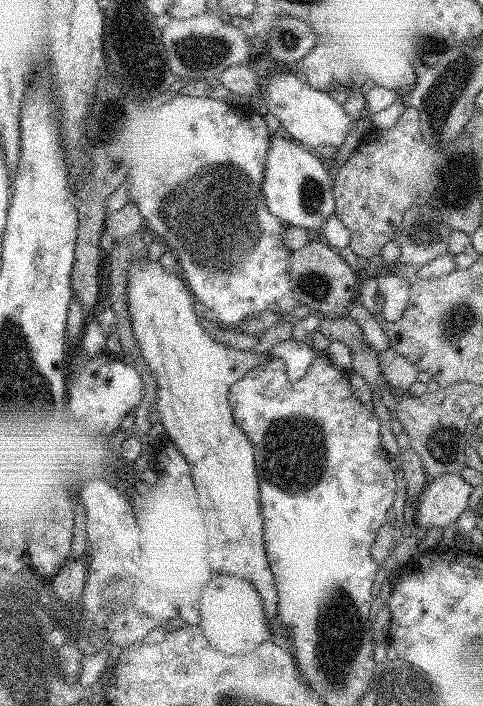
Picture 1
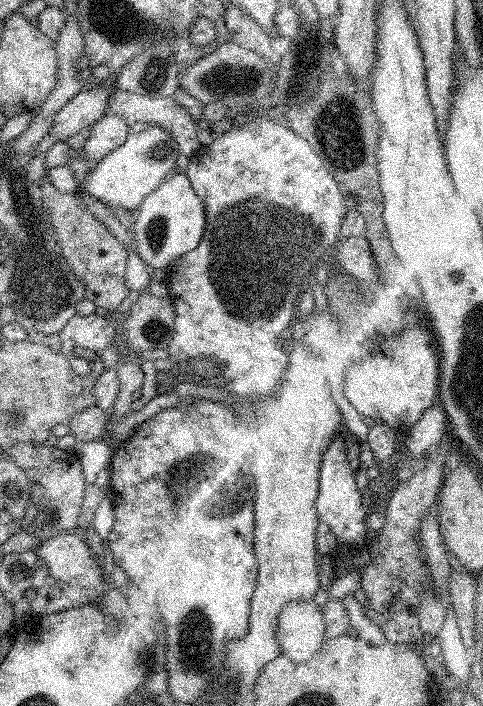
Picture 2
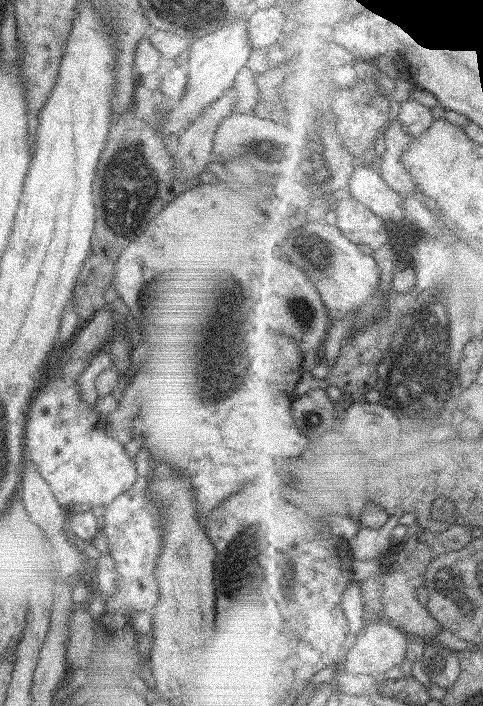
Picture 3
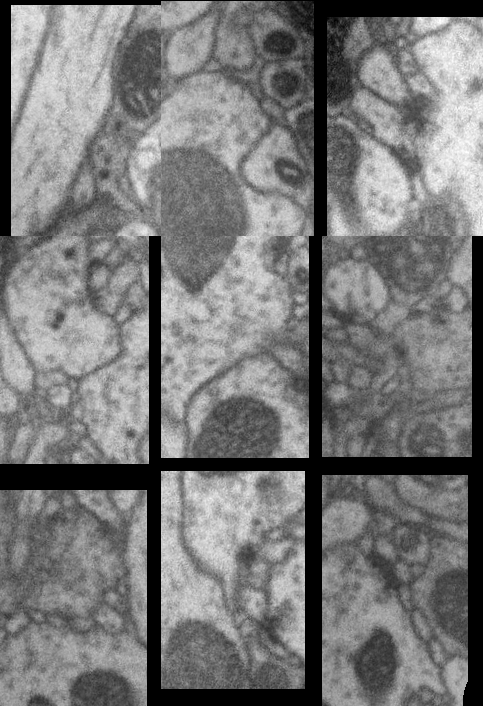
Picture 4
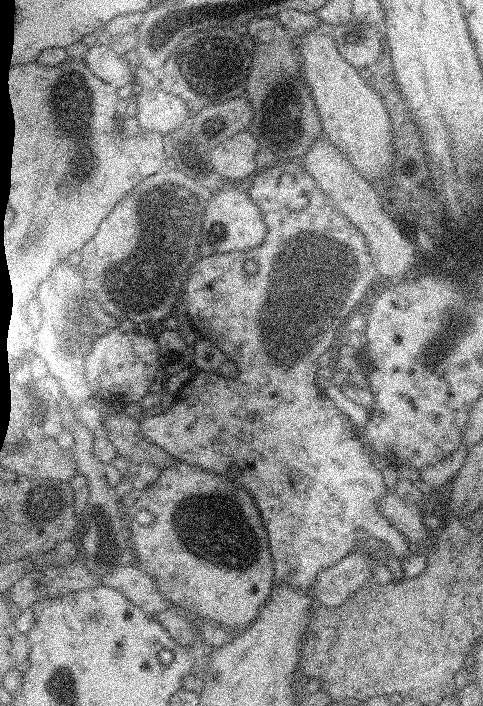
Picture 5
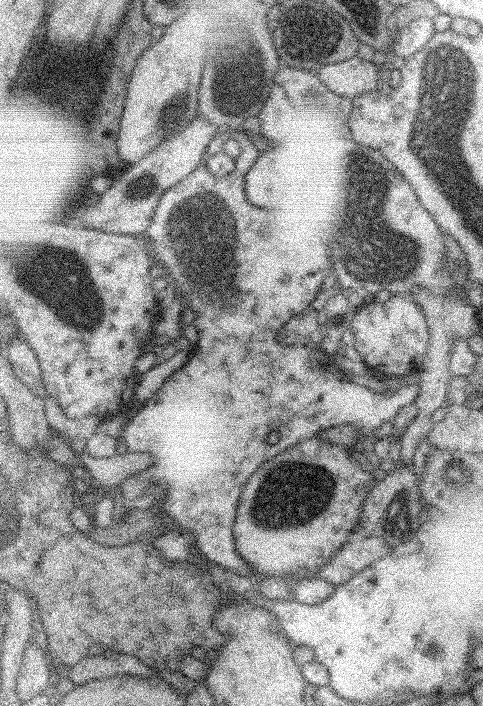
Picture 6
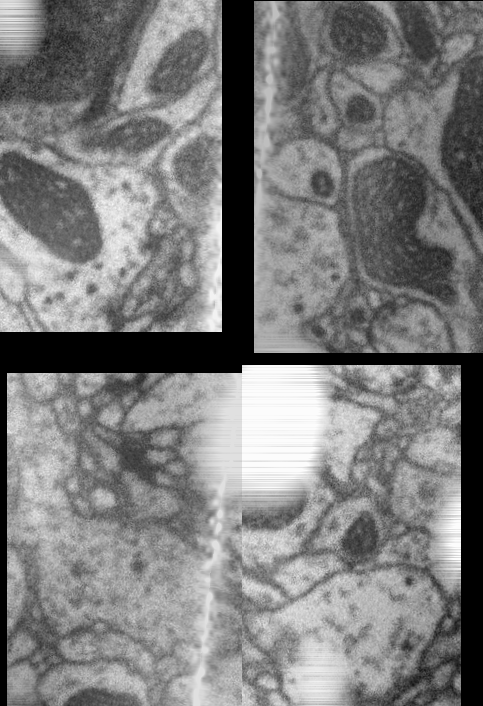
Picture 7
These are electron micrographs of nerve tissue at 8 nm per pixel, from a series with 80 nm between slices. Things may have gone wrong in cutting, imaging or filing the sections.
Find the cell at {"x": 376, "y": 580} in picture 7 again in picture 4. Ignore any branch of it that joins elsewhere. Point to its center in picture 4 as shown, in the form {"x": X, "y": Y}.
{"x": 338, "y": 625}

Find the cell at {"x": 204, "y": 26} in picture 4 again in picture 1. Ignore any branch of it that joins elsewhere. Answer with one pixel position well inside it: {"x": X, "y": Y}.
{"x": 190, "y": 1}

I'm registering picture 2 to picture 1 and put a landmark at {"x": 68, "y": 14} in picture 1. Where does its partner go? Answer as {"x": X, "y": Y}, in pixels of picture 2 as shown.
{"x": 368, "y": 31}

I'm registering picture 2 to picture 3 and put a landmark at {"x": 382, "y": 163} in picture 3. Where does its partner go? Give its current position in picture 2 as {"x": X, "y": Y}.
{"x": 86, "y": 70}

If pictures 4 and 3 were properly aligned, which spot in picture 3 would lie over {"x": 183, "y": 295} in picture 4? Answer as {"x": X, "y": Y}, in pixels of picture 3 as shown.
{"x": 200, "y": 421}

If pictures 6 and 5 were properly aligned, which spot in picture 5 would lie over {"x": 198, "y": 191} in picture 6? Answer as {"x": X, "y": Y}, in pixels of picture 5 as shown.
{"x": 318, "y": 227}

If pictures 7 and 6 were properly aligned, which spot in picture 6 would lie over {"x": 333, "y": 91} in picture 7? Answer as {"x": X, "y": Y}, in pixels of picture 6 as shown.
{"x": 291, "y": 93}

